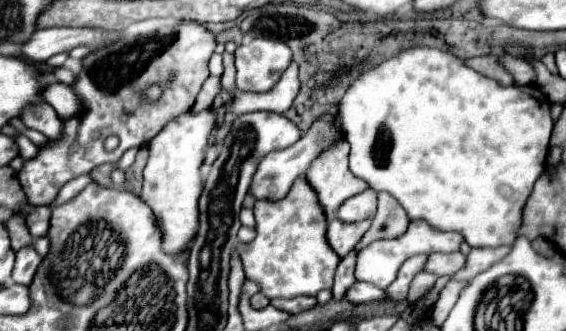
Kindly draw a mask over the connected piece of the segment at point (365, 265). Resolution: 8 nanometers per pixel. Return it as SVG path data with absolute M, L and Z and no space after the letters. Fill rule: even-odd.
M414 220L414 222L410 222L410 228L406 230L406 234L402 234L400 238L376 240L366 250L360 250L358 252L358 264L356 264L356 276L366 276L366 282L370 282L378 288L386 288L386 286L390 286L390 282L394 282L394 278L400 270L400 262L404 262L416 254L434 254L436 250L456 252L460 248L462 240L464 238L458 232L438 232L422 220Z

